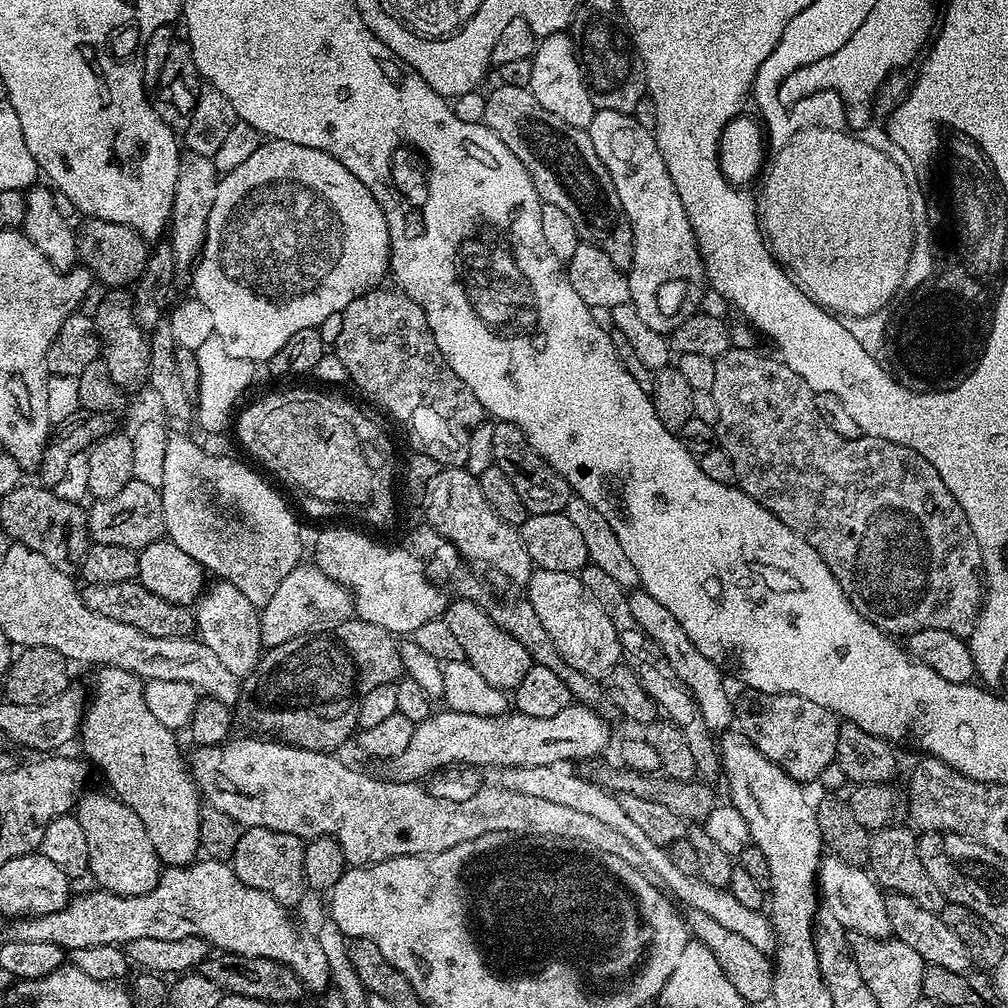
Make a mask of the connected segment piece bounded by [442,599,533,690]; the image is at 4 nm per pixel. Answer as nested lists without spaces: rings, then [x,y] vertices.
[[[453,599],[444,609],[442,618],[446,626],[450,626],[452,633],[457,636],[468,664],[474,666],[474,670],[478,670],[478,674],[482,674],[482,678],[486,678],[490,686],[514,690],[518,682],[526,678],[526,670],[532,668],[532,656],[526,650],[526,646],[518,642],[518,638],[510,638],[510,634],[506,634],[506,630],[502,630],[502,626],[496,624],[487,607],[480,607],[484,606],[473,599]]]

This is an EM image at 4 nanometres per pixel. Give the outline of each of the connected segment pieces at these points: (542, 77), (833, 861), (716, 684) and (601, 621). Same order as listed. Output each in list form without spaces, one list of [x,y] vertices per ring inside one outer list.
[[[563,31],[543,37],[537,43],[531,62],[532,69],[527,89],[534,94],[534,98],[538,98],[538,106],[550,110],[550,114],[562,118],[562,122],[586,130],[597,108],[588,93],[588,87],[584,81],[584,70],[576,59],[571,35]]]
[[[831,854],[825,855],[820,861],[818,892],[822,897],[823,907],[828,908],[830,914],[834,914],[834,918],[838,918],[838,922],[842,922],[845,932],[866,934],[866,938],[878,938],[879,940],[887,940],[892,936],[890,914],[886,914],[885,893],[880,893],[883,892],[881,885],[877,884],[864,868],[850,866],[850,862],[842,862],[842,858],[838,858],[837,856]]]
[[[632,590],[628,592],[628,605],[630,614],[634,614],[634,622],[646,630],[654,642],[658,642],[658,650],[666,654],[670,666],[674,666],[674,674],[682,678],[682,682],[687,686],[692,697],[698,702],[698,710],[702,710],[702,718],[706,718],[706,726],[713,734],[723,734],[733,727],[734,724],[734,700],[728,697],[728,692],[724,689],[725,673],[690,642],[690,637],[686,635],[686,630],[682,630],[678,618],[658,602],[650,593],[643,590]]]
[[[536,568],[529,575],[526,587],[526,599],[534,606],[538,622],[546,626],[546,634],[550,634],[550,638],[554,638],[554,646],[558,646],[558,654],[562,654],[562,658],[566,658],[574,670],[603,678],[615,664],[621,663],[620,639],[614,630],[614,622],[606,610],[598,606],[590,590],[582,586],[579,575]]]

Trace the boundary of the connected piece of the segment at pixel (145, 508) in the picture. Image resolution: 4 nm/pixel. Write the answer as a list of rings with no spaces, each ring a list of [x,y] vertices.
[[[132,479],[114,498],[95,501],[91,506],[87,509],[88,535],[95,543],[139,550],[165,535],[160,490],[144,482]]]

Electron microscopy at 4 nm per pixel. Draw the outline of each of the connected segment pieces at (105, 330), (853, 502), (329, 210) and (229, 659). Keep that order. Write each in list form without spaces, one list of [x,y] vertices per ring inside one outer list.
[[[108,290],[96,304],[94,319],[96,332],[100,336],[100,359],[104,361],[106,370],[110,370],[110,378],[125,394],[132,394],[140,387],[148,384],[150,374],[150,340],[144,329],[138,326],[133,297],[124,290]]]
[[[733,346],[726,354],[716,357],[715,361],[714,386],[711,393],[714,402],[718,402],[718,418],[720,419],[718,444],[724,449],[730,462],[734,462],[735,483],[740,489],[750,498],[754,498],[754,502],[766,506],[766,510],[770,510],[770,514],[774,514],[774,518],[786,522],[786,526],[790,526],[790,530],[794,530],[794,534],[798,534],[803,540],[810,542],[810,546],[814,546],[814,550],[818,550],[818,554],[824,559],[826,566],[830,566],[838,586],[842,586],[852,608],[858,610],[858,614],[862,614],[862,618],[866,618],[874,626],[881,628],[883,632],[896,638],[907,637],[909,632],[918,630],[950,630],[950,634],[955,636],[965,638],[971,636],[976,628],[980,605],[985,599],[982,587],[982,549],[974,538],[974,530],[970,530],[970,522],[966,522],[966,514],[962,514],[962,506],[958,506],[958,502],[950,494],[950,490],[946,490],[946,482],[942,482],[942,478],[938,478],[934,466],[930,466],[926,462],[926,458],[922,458],[917,452],[901,444],[886,442],[882,438],[863,434],[853,440],[842,438],[842,434],[834,434],[834,430],[830,430],[830,426],[826,426],[822,414],[818,414],[816,393],[810,386],[806,386],[806,382],[802,378],[798,378],[798,374],[794,374],[794,370],[790,370],[790,366],[786,366],[784,361],[779,358],[771,360],[768,356],[759,356],[752,348]]]
[[[268,138],[258,146],[258,150],[254,150],[254,154],[250,154],[250,158],[246,158],[246,162],[241,162],[236,169],[219,177],[214,194],[214,206],[210,206],[210,218],[206,222],[204,245],[199,260],[191,269],[190,277],[192,276],[192,288],[196,291],[193,292],[195,299],[203,302],[206,310],[210,310],[214,333],[223,340],[230,354],[243,360],[268,362],[274,354],[278,354],[278,350],[282,350],[282,346],[286,346],[286,342],[290,342],[290,338],[294,338],[294,334],[298,334],[298,330],[319,328],[322,322],[326,322],[326,318],[330,318],[330,314],[343,312],[346,306],[350,306],[350,302],[354,302],[354,298],[364,296],[377,287],[383,281],[380,279],[389,275],[391,254],[384,205],[377,202],[374,194],[370,194],[370,190],[362,186],[362,182],[358,182],[358,178],[354,178],[354,174],[350,174],[350,170],[346,170],[346,166],[342,166],[338,158],[322,150],[314,150],[310,146],[298,146],[294,142]]]
[[[216,582],[211,588],[212,585],[194,605],[194,628],[198,639],[210,646],[210,650],[214,650],[214,655],[222,661],[226,670],[230,670],[230,674],[238,678],[249,676],[256,671],[256,663],[262,655],[260,613],[250,602],[250,598],[246,598],[246,594],[238,590],[238,586]]]

